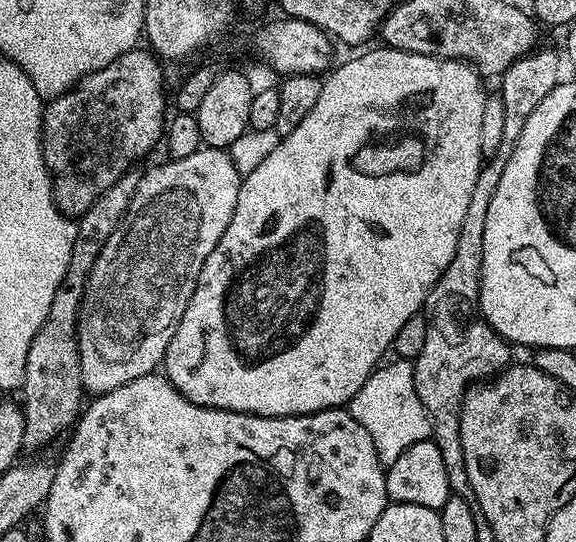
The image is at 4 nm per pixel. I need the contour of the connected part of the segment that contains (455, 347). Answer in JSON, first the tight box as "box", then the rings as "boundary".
{"box":[412,50,560,505],"boundary":[[[539,50],[517,59],[500,76],[498,95],[505,107],[503,143],[495,155],[481,163],[478,182],[474,182],[474,194],[470,194],[470,206],[466,206],[466,214],[462,218],[462,230],[458,230],[454,258],[450,258],[450,266],[442,270],[442,278],[434,282],[424,302],[422,312],[428,317],[426,346],[422,346],[422,354],[416,356],[412,365],[414,390],[432,420],[430,439],[438,446],[438,450],[442,450],[446,478],[452,487],[451,495],[466,498],[466,502],[473,505],[476,503],[474,486],[470,486],[470,478],[466,474],[466,458],[462,450],[460,404],[471,385],[487,381],[503,372],[514,360],[513,345],[502,339],[484,321],[484,315],[480,312],[482,238],[486,238],[486,214],[490,211],[490,198],[494,198],[494,190],[498,190],[498,182],[506,171],[506,163],[510,160],[518,135],[538,103],[560,82],[557,56],[550,50]]]}

